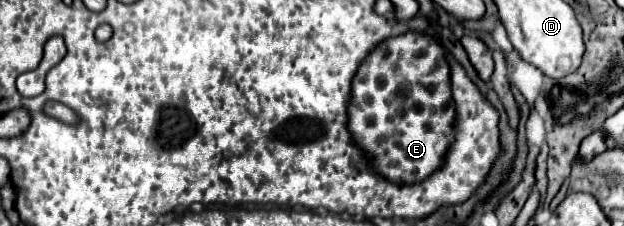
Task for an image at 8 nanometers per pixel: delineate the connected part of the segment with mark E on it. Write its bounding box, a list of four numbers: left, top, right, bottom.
[349,33,455,183]

